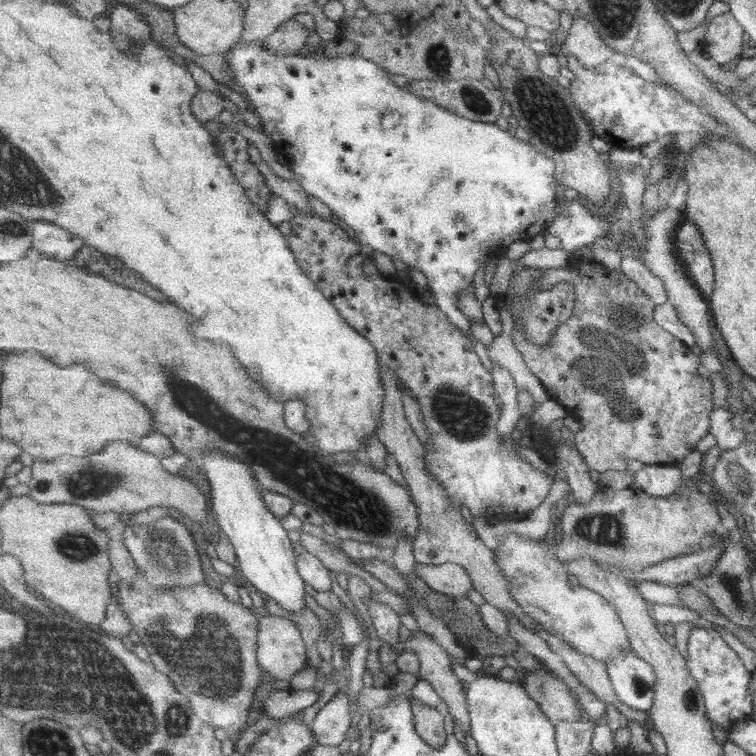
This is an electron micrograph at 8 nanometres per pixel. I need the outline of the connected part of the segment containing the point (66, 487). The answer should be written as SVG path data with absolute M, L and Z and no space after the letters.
M114 442L106 448L106 452L100 452L95 456L86 458L76 458L76 456L64 456L62 460L36 460L33 468L33 478L28 485L31 492L29 496L46 504L72 503L85 506L94 514L96 513L115 513L125 517L132 516L142 510L148 510L152 506L166 506L176 508L185 516L191 518L198 524L208 522L212 514L212 502L206 499L205 494L200 492L200 488L190 482L187 478L171 474L165 470L163 460L147 452L141 446L130 442Z

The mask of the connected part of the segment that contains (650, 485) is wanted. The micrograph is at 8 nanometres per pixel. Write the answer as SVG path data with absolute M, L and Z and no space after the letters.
M646 465L632 476L634 487L653 497L677 493L681 489L681 481L685 479L679 466L675 465Z

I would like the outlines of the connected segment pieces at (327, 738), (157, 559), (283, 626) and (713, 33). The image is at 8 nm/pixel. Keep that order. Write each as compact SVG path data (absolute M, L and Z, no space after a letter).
M348 691L339 693L320 709L311 724L317 741L330 746L340 746L348 738L354 709L347 699Z
M164 516L149 524L128 522L123 534L125 548L132 554L142 572L158 588L192 588L208 584L202 556L194 532L174 516Z
M261 613L259 635L262 666L272 678L292 680L310 664L308 642L300 626L290 618Z
M730 12L714 16L710 20L703 48L718 64L730 63L739 55L745 55L742 42L745 32Z

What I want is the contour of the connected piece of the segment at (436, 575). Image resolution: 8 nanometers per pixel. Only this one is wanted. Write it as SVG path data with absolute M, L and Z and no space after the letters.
M458 563L418 564L417 574L434 589L446 594L467 596L474 590L474 579L466 569Z

